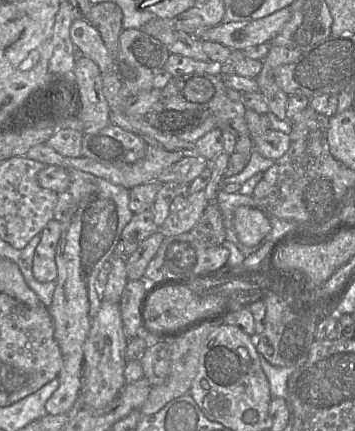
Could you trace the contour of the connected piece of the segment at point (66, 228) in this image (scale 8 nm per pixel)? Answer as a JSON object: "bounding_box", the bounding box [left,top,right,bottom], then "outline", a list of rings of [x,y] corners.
{"bounding_box":[25,143,134,415],"outline":[[[45,143],[33,146],[25,156],[45,165],[65,168],[70,176],[68,192],[72,202],[67,215],[60,221],[61,235],[55,254],[56,287],[48,307],[63,365],[57,377],[59,387],[46,401],[45,408],[47,414],[59,415],[73,407],[82,387],[83,346],[102,301],[101,291],[96,286],[97,275],[113,256],[121,233],[134,213],[129,208],[129,189],[70,167],[70,157],[62,156]]]}

